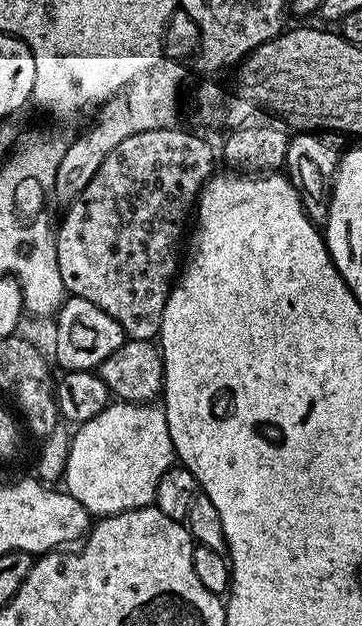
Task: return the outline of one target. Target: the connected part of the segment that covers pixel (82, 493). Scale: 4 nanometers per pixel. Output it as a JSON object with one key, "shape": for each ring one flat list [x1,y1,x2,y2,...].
{"shape":[[116,400,107,404,101,415,93,415,93,419,82,422,76,429,70,438,65,489,73,495,73,499,77,499,77,503,81,503,81,507,100,518,140,509,154,502,161,475,165,475,165,471,169,471,176,460,173,439,169,435,169,423,162,404,135,405,132,401]]}

